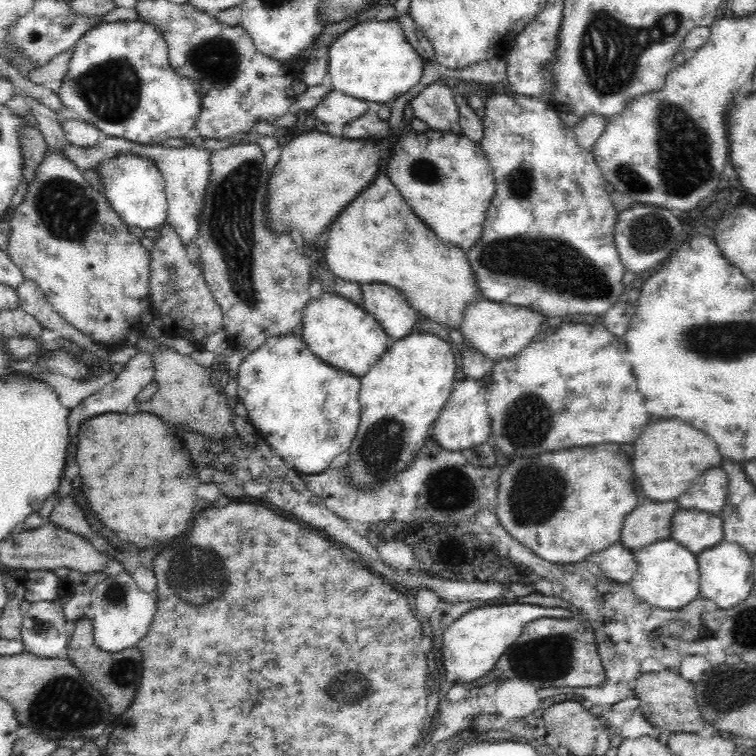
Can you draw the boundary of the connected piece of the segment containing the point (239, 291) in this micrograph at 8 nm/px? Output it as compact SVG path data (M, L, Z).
M240 143L211 153L210 176L200 212L198 232L193 241L200 249L201 270L213 291L224 315L224 328L233 345L255 351L270 337L281 337L298 332L303 310L311 299L308 282L315 277L316 256L304 250L288 233L270 233L266 229L264 201L267 198L266 182L270 171L258 143Z

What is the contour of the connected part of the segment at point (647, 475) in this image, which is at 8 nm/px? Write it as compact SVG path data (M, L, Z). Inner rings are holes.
M682 420L648 424L642 436L634 442L634 476L648 498L657 503L676 501L690 488L692 480L696 480L708 468L718 468L720 464L722 458L716 444L704 432L684 424ZM670 494L676 494L676 498Z

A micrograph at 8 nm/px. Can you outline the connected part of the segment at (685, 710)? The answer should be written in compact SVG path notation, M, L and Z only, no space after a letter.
M664 670L659 674L641 674L637 678L634 695L640 699L639 709L642 716L660 732L698 733L705 725L702 715L694 702L694 686L679 674Z

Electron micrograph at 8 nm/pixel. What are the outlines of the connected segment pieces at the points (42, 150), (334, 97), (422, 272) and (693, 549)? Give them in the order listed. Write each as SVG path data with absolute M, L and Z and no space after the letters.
M30 125L24 128L20 135L21 149L23 154L23 179L28 186L36 176L41 162L45 159L49 148L38 126Z
M336 89L330 91L326 98L314 109L314 116L327 124L348 125L357 118L367 115L368 102L352 98Z
M379 171L376 178L339 215L322 236L317 254L325 257L333 274L360 285L382 283L398 289L419 316L445 326L448 330L461 330L465 310L470 303L483 301L467 251L448 241L440 240L436 233L409 208L400 191Z
M678 507L670 518L670 524L669 538L695 555L716 546L723 539L722 519L707 512Z

